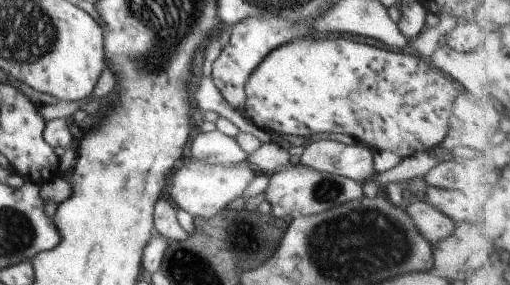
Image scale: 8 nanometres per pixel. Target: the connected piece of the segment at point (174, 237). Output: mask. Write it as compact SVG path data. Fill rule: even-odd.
M163 195L154 203L152 211L153 231L167 241L182 242L187 236L175 218L175 205Z

